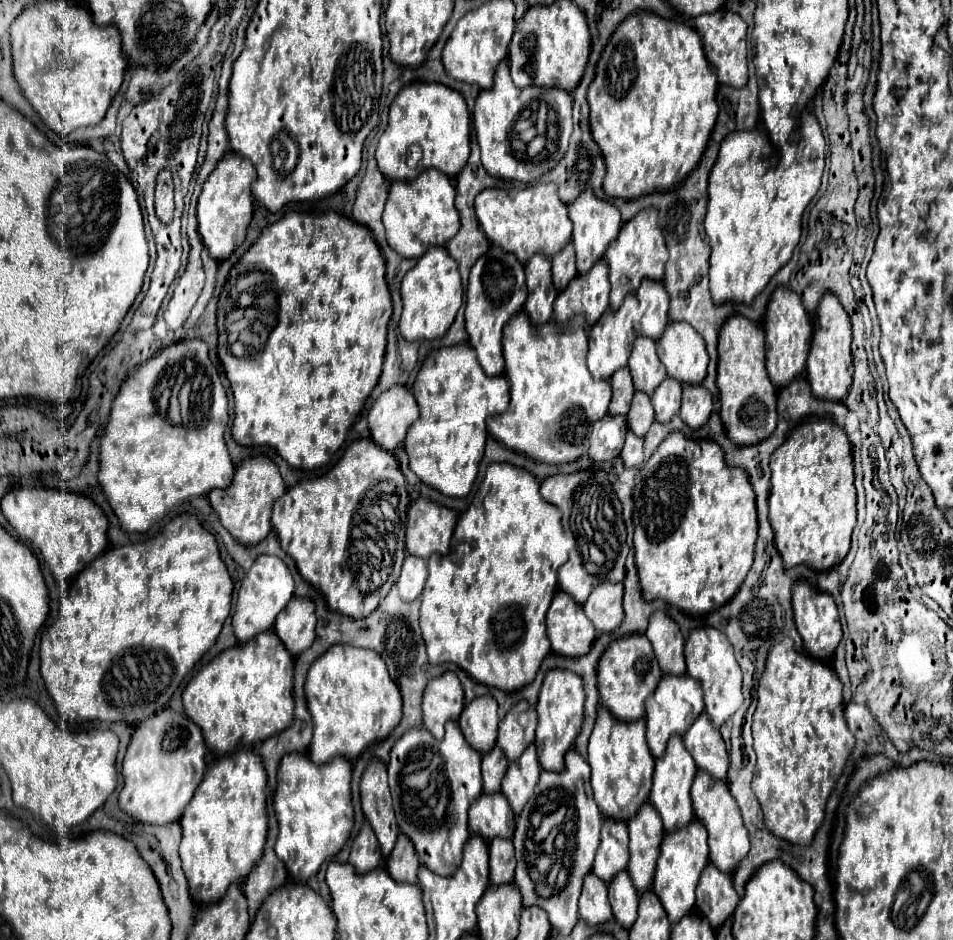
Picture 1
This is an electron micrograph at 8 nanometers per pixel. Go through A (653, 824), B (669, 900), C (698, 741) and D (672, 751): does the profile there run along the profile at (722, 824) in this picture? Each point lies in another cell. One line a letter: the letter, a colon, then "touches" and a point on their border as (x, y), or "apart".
A: apart
B: touches (707, 836)
C: touches (711, 774)
D: touches (690, 795)

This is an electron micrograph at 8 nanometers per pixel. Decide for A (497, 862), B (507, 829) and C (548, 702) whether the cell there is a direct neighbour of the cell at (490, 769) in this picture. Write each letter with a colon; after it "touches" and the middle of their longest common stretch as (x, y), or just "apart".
A: apart
B: touches (491, 792)
C: apart

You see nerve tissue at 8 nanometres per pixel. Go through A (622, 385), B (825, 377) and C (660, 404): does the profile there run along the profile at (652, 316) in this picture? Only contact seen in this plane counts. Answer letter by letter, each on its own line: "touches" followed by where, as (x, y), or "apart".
A: apart
B: apart
C: apart

